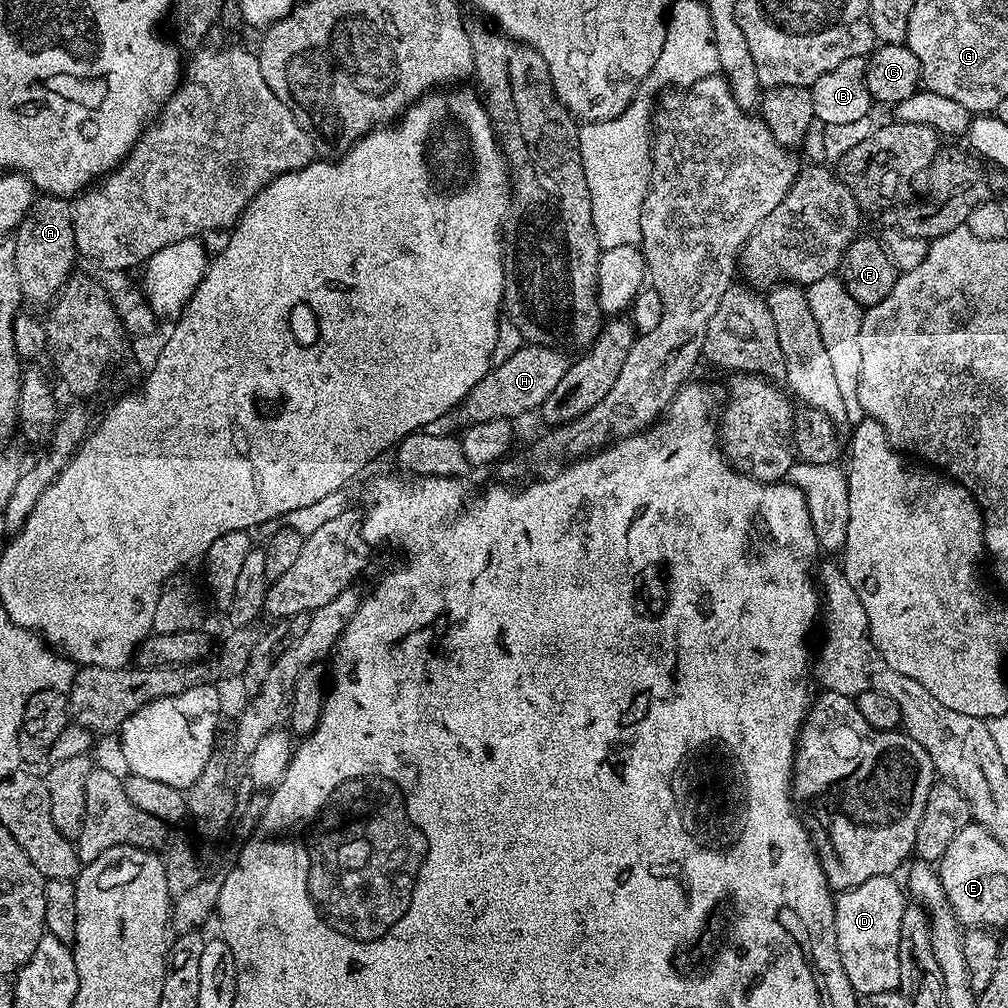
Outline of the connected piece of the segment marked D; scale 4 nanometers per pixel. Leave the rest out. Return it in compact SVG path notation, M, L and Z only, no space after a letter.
M875 876L870 882L849 888L835 897L838 954L842 970L846 970L846 978L850 978L850 986L857 997L895 992L901 987L899 944L906 909L904 896L906 900L901 881L899 884L892 876Z

